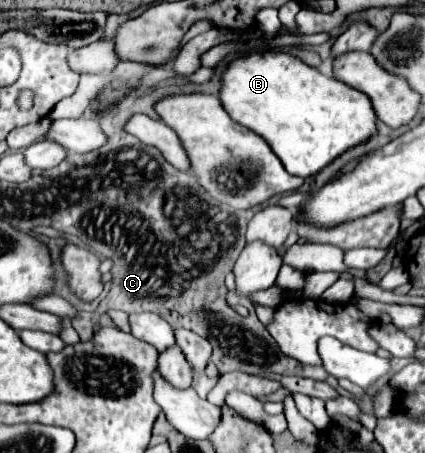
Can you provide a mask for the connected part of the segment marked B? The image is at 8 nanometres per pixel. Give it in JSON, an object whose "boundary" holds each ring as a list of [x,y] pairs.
{"boundary":[[[264,50],[264,52],[254,52],[250,56],[232,60],[228,68],[222,72],[218,96],[228,116],[232,116],[234,122],[266,138],[266,142],[270,144],[274,154],[280,158],[284,168],[290,174],[302,176],[302,178],[314,176],[318,170],[330,164],[344,150],[360,144],[362,140],[370,138],[376,132],[378,118],[366,94],[346,86],[344,82],[332,76],[320,74],[316,68],[306,66],[300,58],[286,52]]]}

